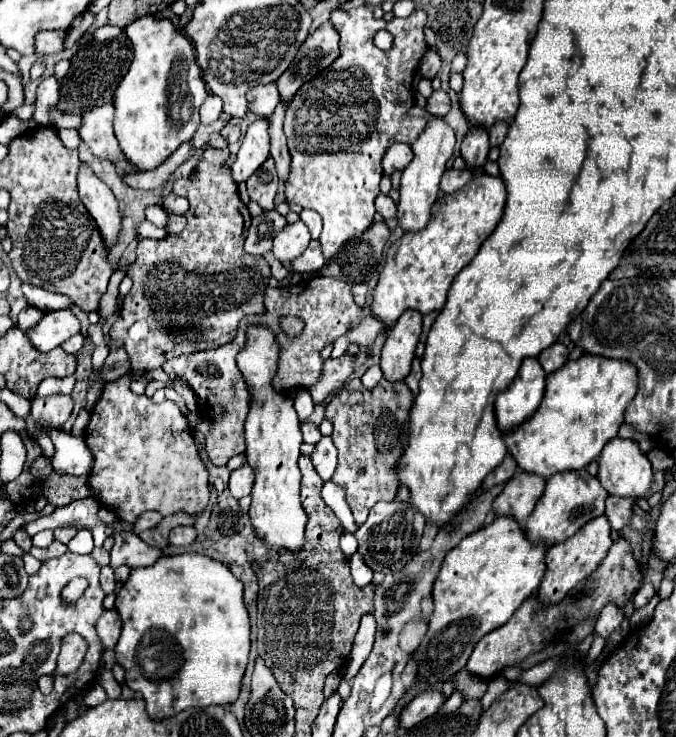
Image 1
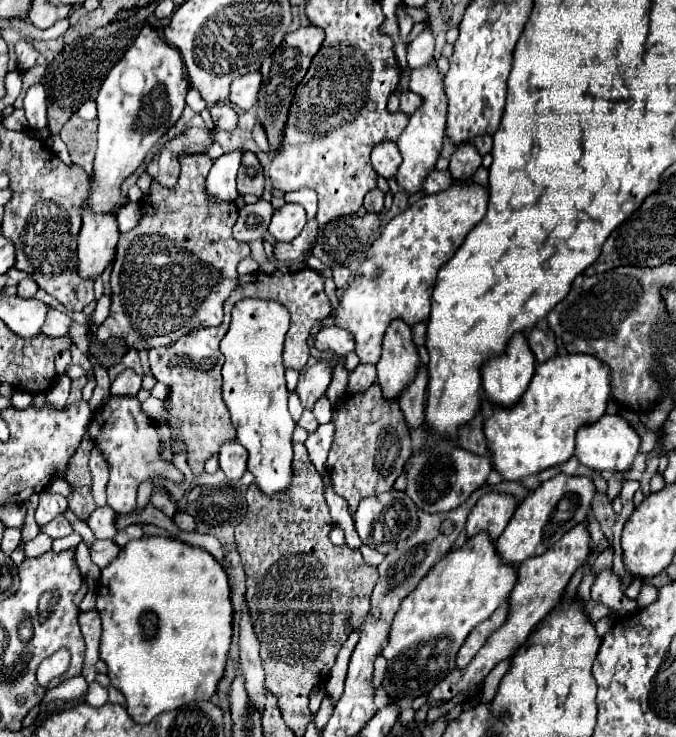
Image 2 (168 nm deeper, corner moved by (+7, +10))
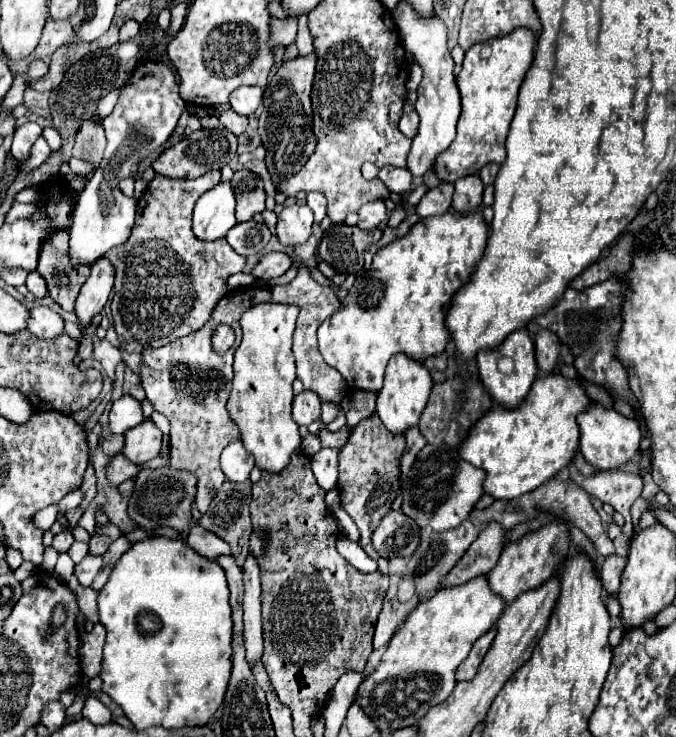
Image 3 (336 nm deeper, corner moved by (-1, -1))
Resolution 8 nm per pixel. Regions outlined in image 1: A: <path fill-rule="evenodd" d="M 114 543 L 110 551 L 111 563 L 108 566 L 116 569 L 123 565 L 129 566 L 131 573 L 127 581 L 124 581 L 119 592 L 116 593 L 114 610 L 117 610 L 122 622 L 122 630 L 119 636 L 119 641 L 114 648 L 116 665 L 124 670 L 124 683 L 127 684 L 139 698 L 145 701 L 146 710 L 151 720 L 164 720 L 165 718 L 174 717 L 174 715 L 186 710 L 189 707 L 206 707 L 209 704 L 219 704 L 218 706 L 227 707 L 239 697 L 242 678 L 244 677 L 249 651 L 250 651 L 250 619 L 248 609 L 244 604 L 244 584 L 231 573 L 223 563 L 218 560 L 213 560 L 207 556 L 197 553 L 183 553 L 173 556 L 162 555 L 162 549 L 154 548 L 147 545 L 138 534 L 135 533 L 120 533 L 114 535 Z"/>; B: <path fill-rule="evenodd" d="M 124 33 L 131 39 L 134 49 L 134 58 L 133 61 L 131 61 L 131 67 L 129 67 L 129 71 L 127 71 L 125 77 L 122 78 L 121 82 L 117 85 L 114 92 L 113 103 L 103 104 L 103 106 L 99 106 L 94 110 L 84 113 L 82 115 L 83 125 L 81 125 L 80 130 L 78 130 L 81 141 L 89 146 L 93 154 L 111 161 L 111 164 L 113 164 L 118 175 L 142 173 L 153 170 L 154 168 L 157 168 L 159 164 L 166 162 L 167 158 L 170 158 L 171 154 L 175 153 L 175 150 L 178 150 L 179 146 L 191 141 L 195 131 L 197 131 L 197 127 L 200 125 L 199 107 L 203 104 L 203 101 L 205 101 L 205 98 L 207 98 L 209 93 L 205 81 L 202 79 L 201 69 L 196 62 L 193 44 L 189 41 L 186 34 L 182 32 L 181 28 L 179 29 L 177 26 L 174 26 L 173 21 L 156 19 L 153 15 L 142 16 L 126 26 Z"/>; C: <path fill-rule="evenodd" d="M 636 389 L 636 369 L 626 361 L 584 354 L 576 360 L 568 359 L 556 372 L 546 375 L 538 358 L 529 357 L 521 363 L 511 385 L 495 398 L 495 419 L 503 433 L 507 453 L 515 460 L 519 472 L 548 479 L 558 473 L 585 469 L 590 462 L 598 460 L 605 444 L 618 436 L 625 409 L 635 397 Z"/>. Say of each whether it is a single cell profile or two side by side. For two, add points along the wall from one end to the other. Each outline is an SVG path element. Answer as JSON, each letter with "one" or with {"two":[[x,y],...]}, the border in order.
{"A":{"two":[[161,554],[150,565],[132,568]]},"B":{"two":[[113,103],[111,125],[115,141],[118,144],[119,151],[134,172]]},"C":{"two":[[546,375],[544,393],[536,409],[525,421],[503,434]]}}

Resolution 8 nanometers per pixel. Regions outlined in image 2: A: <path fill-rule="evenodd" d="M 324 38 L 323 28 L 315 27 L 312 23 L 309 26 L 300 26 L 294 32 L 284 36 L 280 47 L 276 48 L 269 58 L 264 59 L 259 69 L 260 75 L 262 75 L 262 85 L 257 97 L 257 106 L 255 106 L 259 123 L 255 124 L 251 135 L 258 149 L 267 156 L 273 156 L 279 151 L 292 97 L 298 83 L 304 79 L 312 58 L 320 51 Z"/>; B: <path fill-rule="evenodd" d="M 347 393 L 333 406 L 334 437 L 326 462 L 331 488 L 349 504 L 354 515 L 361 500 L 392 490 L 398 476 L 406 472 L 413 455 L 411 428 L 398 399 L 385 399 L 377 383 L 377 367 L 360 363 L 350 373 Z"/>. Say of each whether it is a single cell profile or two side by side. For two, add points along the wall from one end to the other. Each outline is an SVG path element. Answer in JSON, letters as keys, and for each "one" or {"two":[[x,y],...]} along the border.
{"A":{"two":[[259,123],[266,132],[271,155]]},"B":{"two":[[376,383],[372,383],[363,391],[347,393]]}}

